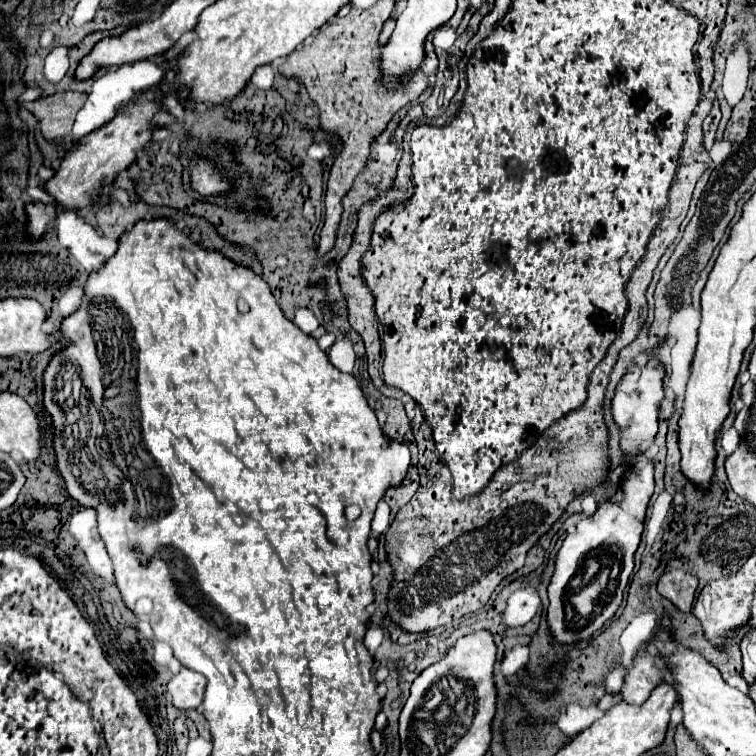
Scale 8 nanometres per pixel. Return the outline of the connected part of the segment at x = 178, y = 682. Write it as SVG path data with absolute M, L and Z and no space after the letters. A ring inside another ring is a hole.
M181 668L167 684L167 694L177 708L197 708L203 702L205 678L189 668Z

